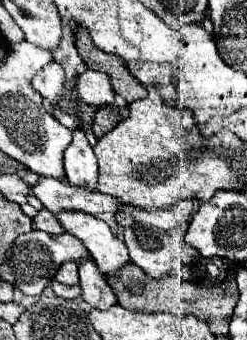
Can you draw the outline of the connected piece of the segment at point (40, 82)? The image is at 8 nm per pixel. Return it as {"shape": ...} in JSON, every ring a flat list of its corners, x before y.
{"shape":[[51,63,47,67,43,67,31,81,33,89,43,97,43,101,49,107,59,105,61,95,63,95,63,83,65,83,65,71,59,63]]}

